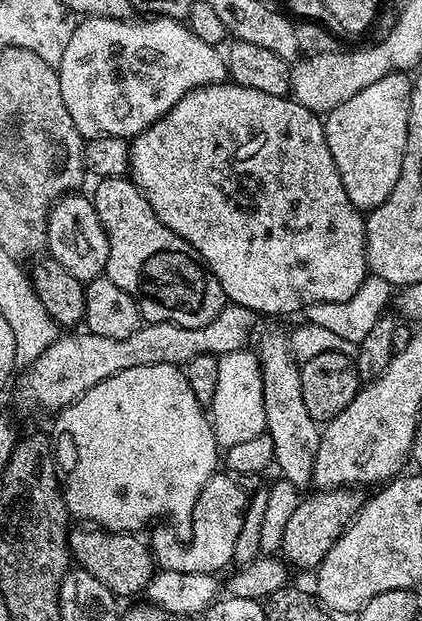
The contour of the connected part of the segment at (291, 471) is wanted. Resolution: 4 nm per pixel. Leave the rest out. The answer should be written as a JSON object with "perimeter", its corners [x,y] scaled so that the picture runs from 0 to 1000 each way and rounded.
{"perimeter":[[[661,535],[623,536],[604,557],[604,568],[621,596],[621,646],[628,651],[630,697],[647,705],[649,738],[654,755],[668,760],[668,771],[692,776],[711,789],[725,787],[739,778],[742,746],[749,742],[751,723],[758,718],[763,694],[754,678],[744,676],[723,655],[723,644],[713,636],[713,609],[706,581],[697,575],[690,556]]]}

